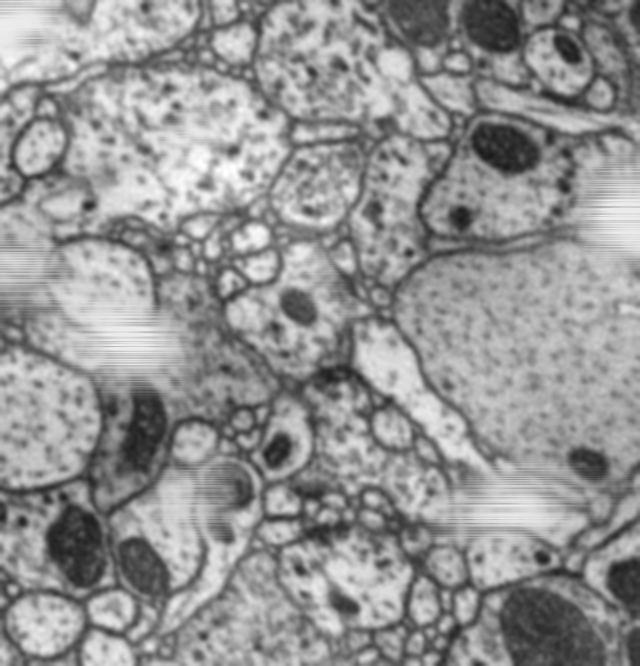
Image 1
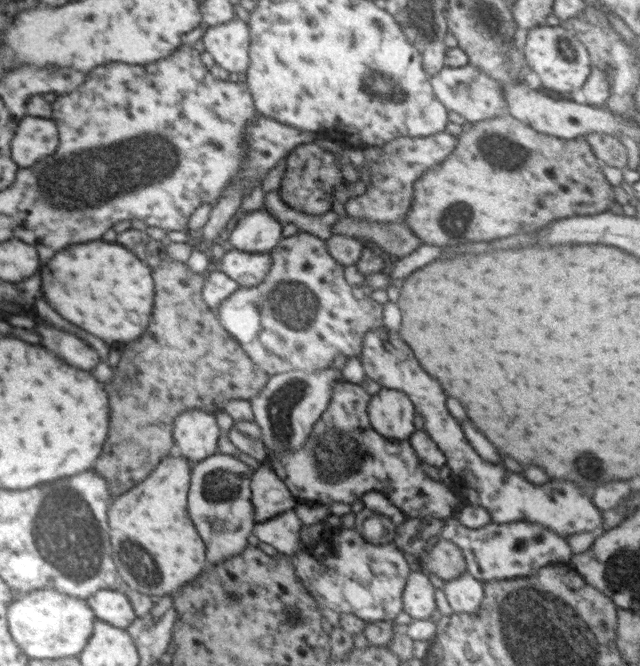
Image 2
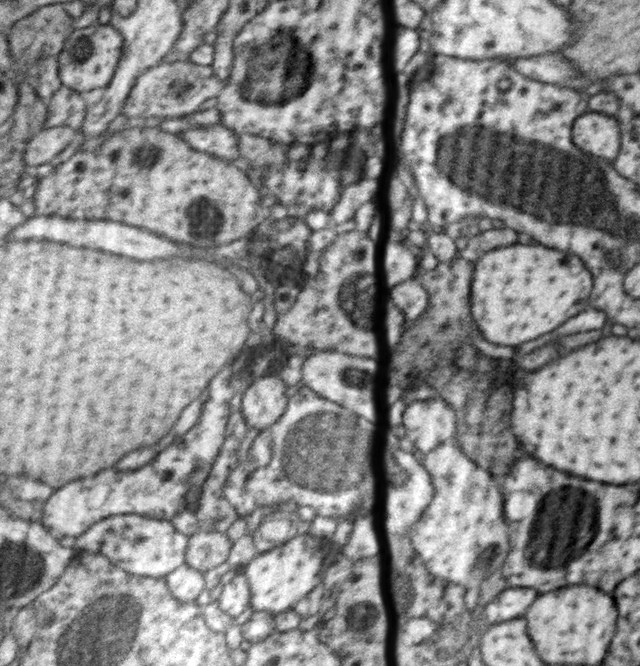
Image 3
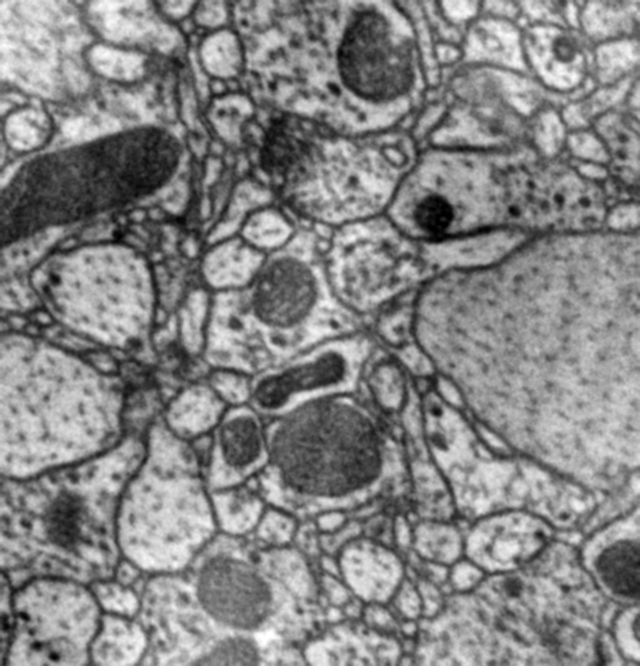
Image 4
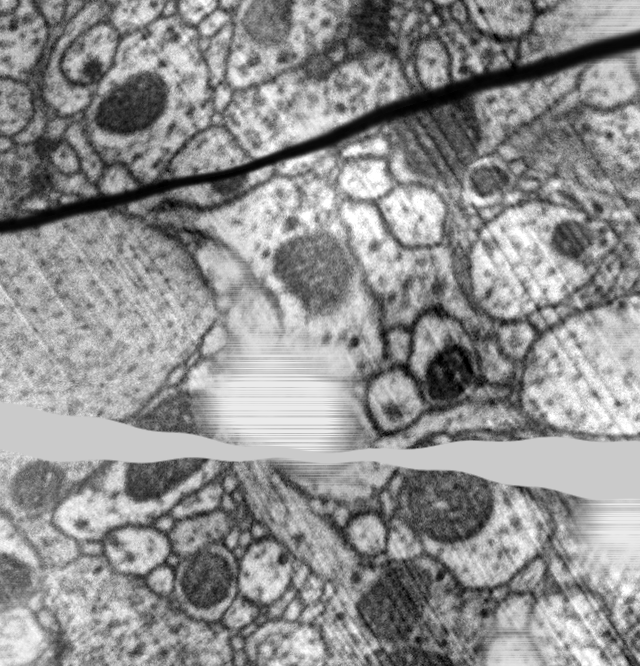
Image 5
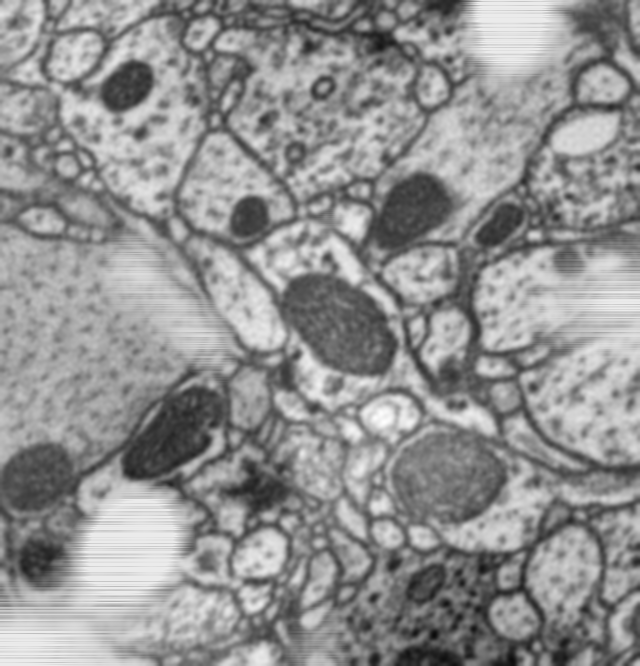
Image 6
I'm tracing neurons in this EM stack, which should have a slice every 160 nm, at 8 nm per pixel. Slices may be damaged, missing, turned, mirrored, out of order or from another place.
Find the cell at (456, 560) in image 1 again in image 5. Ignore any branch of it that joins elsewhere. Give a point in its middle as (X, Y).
(185, 537)

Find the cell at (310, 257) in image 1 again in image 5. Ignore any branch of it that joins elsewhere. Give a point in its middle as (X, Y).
(404, 283)

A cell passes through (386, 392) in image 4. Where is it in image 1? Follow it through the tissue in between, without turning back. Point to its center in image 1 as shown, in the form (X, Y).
(390, 426)

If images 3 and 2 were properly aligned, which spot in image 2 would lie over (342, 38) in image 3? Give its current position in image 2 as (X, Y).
(319, 38)

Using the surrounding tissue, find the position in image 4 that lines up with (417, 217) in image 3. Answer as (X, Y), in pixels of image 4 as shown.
(204, 217)

